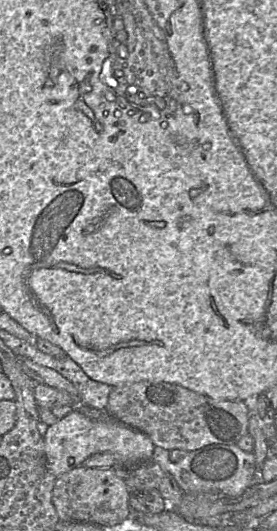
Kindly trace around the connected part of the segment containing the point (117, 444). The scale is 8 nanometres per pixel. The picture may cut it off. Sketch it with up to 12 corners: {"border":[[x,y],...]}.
{"border":[[76,408],[50,425],[46,467],[56,478],[112,453],[119,468],[150,461],[147,434]]}

